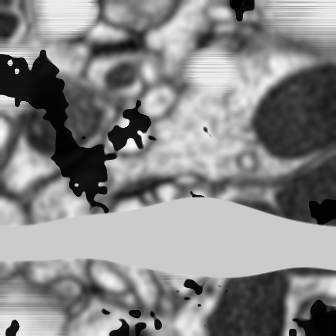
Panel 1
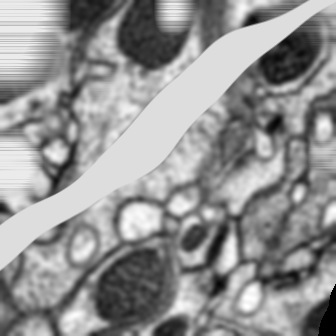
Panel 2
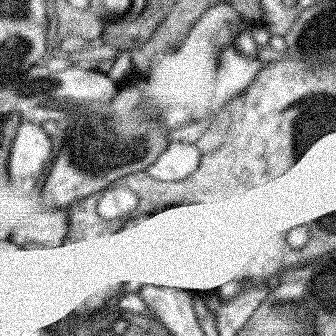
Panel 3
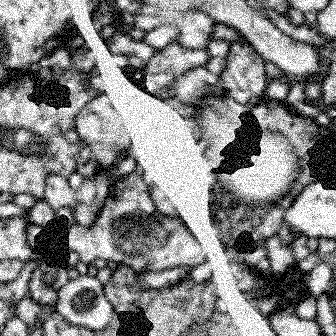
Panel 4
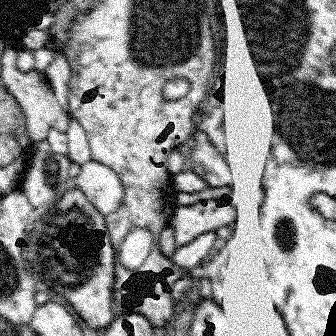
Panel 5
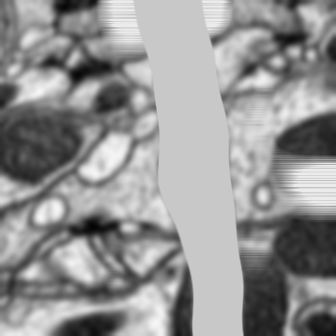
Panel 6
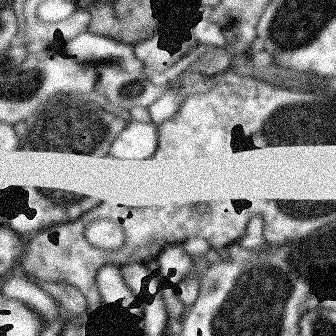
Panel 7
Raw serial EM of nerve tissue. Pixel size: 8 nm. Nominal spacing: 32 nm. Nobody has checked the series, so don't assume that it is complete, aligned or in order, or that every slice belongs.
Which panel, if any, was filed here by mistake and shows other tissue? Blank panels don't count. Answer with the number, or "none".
4

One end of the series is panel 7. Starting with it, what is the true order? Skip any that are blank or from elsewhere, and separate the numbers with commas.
7, 2, 1, 5, 6, 3

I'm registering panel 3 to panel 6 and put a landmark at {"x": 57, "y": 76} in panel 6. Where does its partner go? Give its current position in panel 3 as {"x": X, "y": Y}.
{"x": 100, "y": 85}

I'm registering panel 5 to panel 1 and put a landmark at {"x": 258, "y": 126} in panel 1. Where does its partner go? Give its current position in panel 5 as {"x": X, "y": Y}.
{"x": 146, "y": 64}

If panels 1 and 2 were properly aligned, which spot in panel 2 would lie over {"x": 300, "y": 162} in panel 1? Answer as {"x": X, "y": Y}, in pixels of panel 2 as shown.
{"x": 116, "y": 19}

